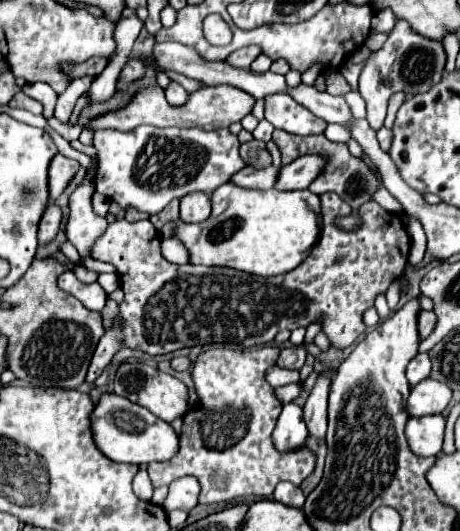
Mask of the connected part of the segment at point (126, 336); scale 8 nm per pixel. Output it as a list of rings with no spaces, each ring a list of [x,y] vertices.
[[[323,193],[319,197],[323,225],[321,237],[313,245],[313,251],[307,255],[305,263],[297,267],[297,271],[289,271],[289,275],[275,275],[269,279],[247,275],[245,271],[233,271],[227,267],[173,265],[161,257],[161,237],[149,221],[129,223],[125,219],[119,219],[115,223],[109,223],[101,239],[93,243],[93,251],[89,251],[89,255],[91,259],[115,265],[125,297],[119,303],[119,313],[115,317],[113,329],[105,331],[93,353],[87,383],[93,383],[101,375],[101,371],[111,363],[111,359],[123,345],[149,355],[163,355],[183,347],[209,343],[243,343],[243,347],[257,347],[273,341],[281,329],[293,331],[297,327],[307,327],[313,321],[323,321],[325,335],[329,337],[331,347],[347,349],[349,345],[353,345],[365,331],[363,313],[373,305],[377,293],[385,293],[395,279],[403,279],[411,241],[407,229],[403,227],[403,221],[395,213],[385,211],[375,201],[363,203],[359,207],[359,217],[363,219],[363,227],[359,231],[341,231],[335,227],[333,219],[339,215],[349,215],[353,209],[337,193]]]

